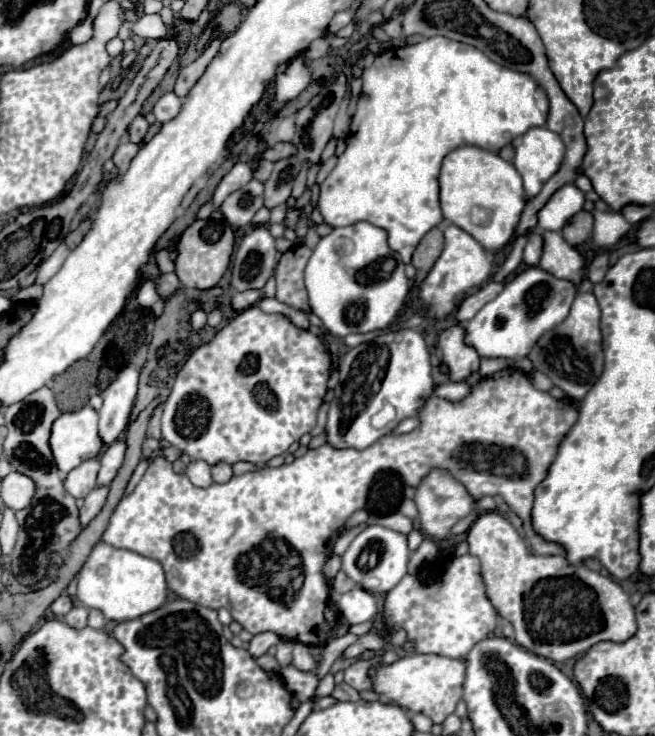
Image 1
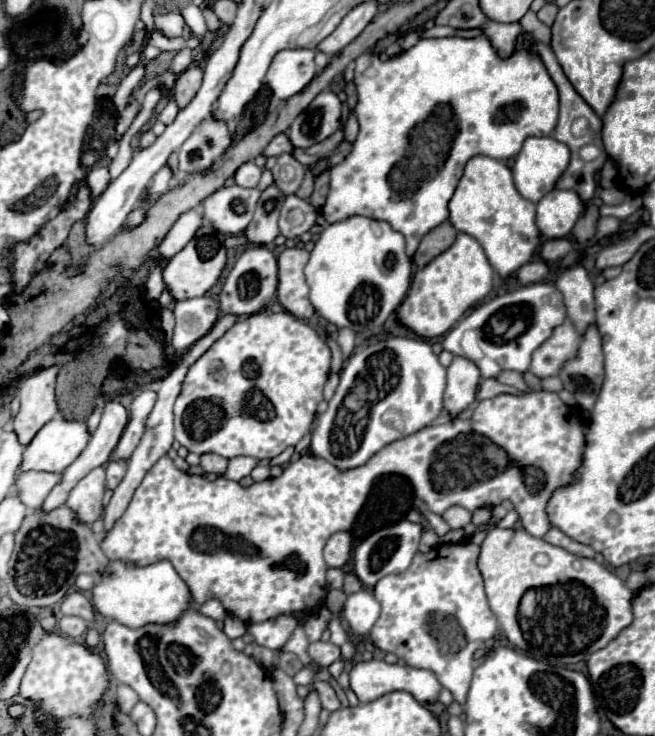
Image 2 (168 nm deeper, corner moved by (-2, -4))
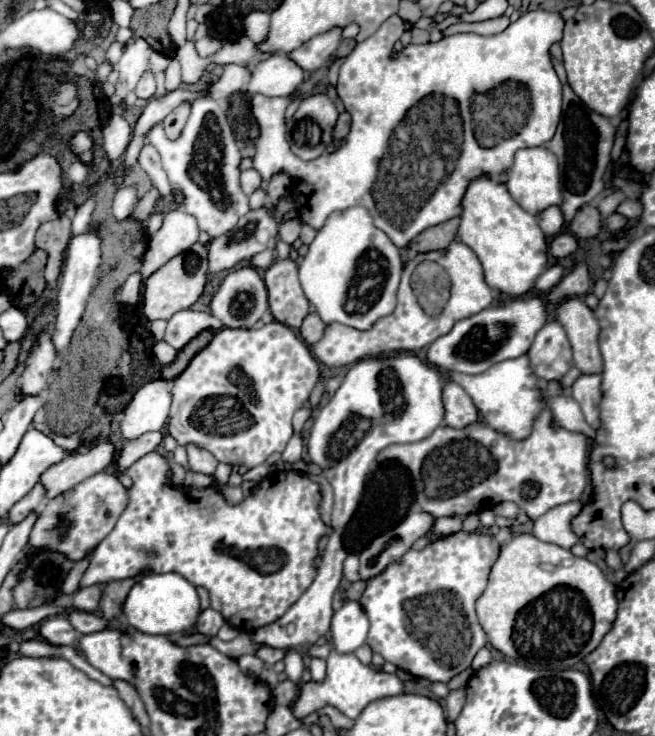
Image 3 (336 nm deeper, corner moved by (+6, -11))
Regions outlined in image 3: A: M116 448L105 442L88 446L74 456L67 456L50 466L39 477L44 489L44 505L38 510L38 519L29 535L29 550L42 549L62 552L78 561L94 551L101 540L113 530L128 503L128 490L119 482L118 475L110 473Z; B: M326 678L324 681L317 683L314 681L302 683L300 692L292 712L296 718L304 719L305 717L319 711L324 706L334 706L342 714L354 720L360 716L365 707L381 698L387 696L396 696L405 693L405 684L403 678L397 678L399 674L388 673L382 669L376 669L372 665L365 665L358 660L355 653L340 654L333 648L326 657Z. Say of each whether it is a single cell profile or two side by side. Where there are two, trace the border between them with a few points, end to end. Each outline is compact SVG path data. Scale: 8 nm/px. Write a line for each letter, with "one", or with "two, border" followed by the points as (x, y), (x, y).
A: two, border (108, 470), (98, 471), (89, 475), (66, 491), (45, 500)
B: one

